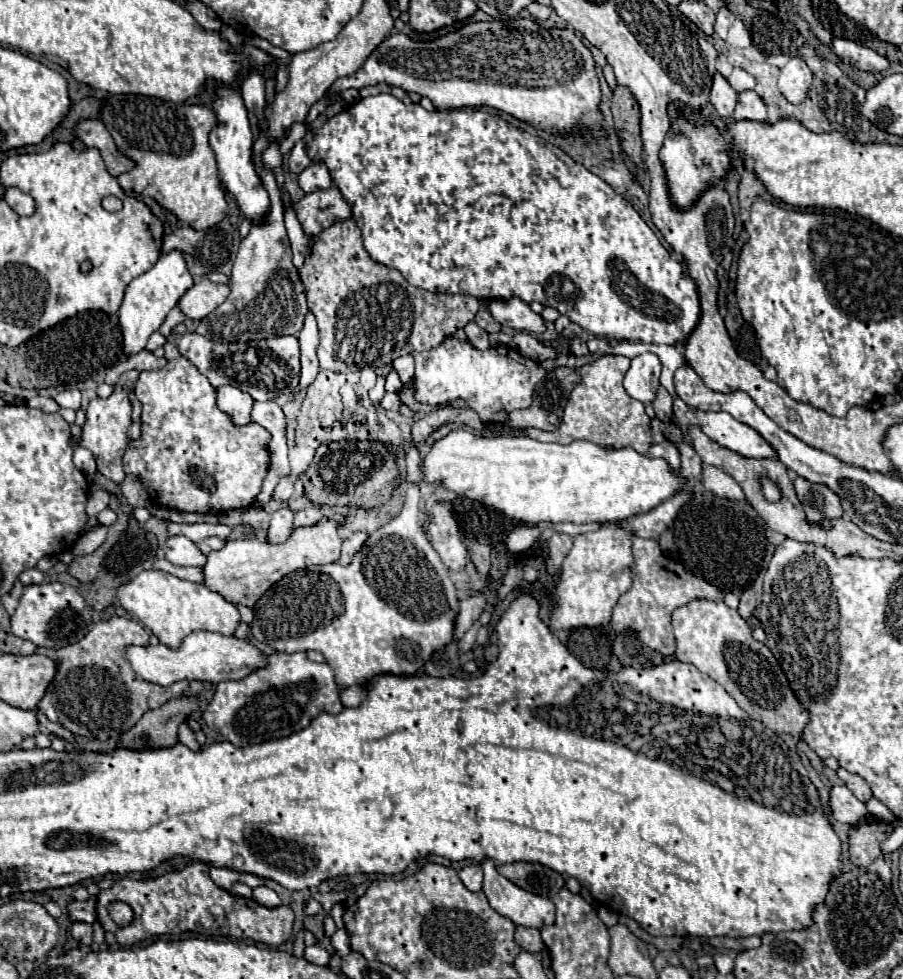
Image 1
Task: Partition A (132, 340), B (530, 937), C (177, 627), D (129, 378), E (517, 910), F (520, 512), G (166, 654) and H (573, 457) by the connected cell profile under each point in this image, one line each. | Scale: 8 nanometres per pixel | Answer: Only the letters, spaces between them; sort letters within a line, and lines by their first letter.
A
B
C
D
E
F H
G

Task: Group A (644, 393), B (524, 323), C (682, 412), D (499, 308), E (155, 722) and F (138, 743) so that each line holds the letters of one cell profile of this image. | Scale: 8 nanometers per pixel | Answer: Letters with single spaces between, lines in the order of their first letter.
A
B D
C
E F

